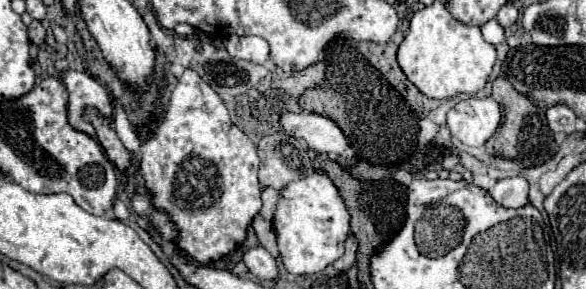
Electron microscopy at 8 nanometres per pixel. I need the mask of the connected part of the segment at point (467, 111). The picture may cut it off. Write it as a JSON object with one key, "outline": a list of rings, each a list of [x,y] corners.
{"outline":[[[492,95],[468,97],[448,111],[448,129],[454,139],[468,147],[482,147],[498,129],[502,119],[500,105]]]}

